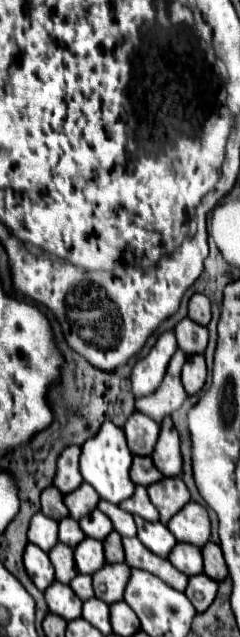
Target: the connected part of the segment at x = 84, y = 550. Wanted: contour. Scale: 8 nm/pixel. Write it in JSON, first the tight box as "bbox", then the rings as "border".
{"bbox":[74,538,106,574],"border":[[[84,538],[74,548],[74,560],[76,560],[76,568],[80,574],[94,574],[96,570],[100,570],[106,564],[102,542],[98,542],[94,538]]]}

